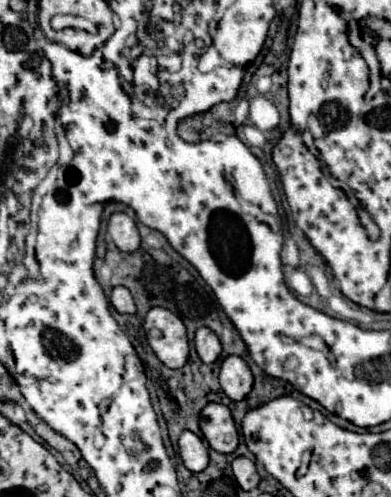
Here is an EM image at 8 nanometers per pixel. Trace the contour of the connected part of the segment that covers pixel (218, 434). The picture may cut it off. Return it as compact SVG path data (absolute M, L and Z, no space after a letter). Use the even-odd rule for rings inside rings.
M205 405L201 411L201 431L209 445L219 453L233 453L239 445L239 433L227 405Z

